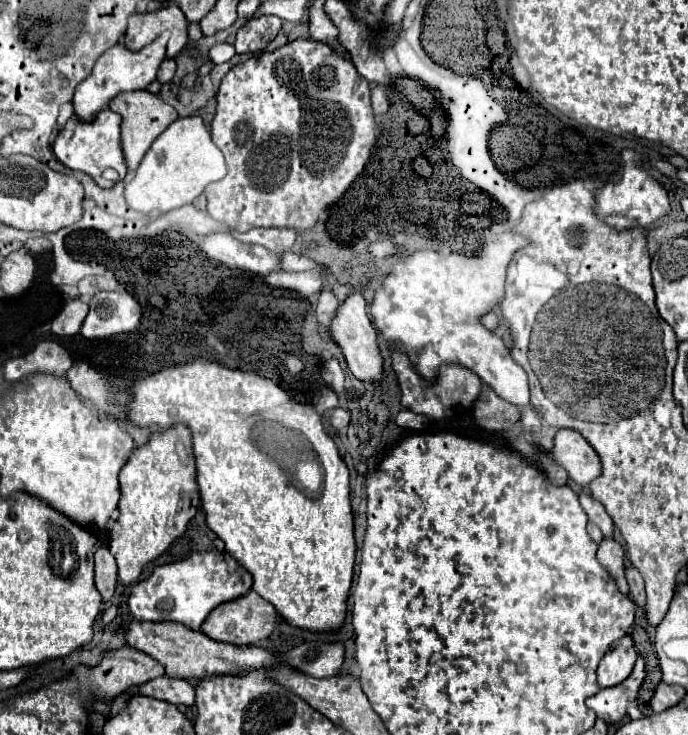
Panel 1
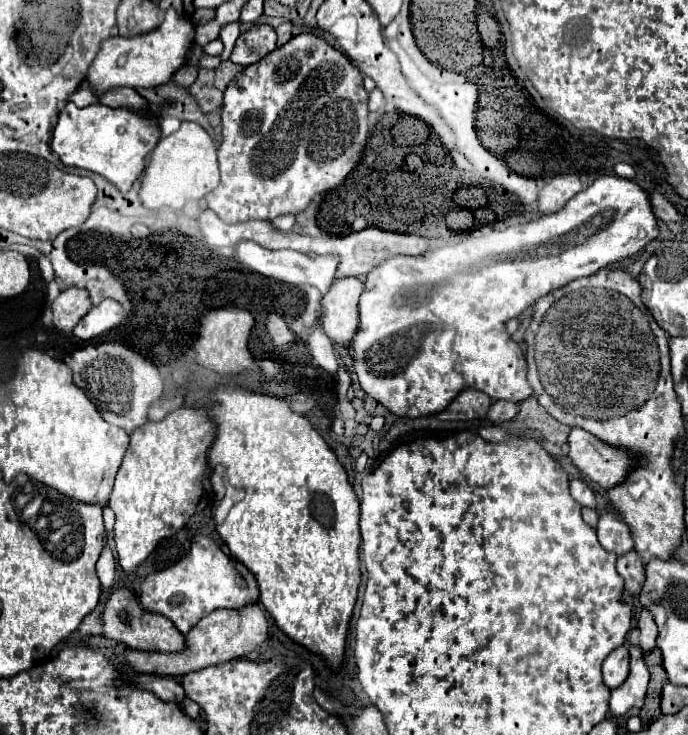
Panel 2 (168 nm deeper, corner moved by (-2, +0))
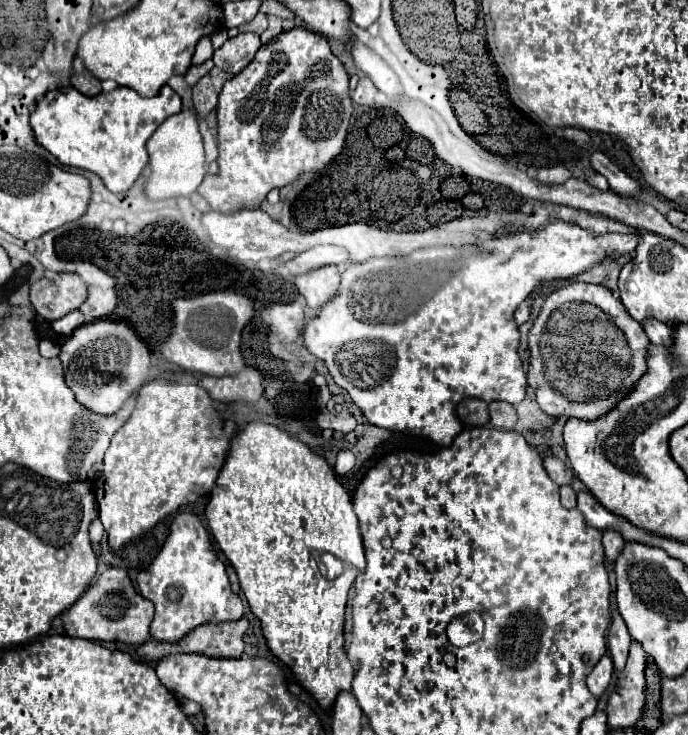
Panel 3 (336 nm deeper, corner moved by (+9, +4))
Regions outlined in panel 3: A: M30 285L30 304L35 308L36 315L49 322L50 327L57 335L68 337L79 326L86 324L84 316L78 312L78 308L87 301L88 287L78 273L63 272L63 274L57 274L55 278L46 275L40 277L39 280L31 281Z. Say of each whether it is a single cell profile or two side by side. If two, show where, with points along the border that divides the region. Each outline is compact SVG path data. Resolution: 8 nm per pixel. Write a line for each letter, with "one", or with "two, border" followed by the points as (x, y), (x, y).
A: two, border (77, 310), (69, 311), (49, 322)

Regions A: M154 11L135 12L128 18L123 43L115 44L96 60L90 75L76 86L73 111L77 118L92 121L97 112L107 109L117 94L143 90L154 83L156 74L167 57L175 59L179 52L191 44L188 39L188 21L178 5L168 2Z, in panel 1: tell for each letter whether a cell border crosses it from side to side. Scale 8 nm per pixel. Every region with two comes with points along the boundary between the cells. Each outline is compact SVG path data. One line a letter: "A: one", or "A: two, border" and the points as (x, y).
A: two, border (122, 44), (136, 51), (167, 30), (170, 33), (166, 42), (167, 56)

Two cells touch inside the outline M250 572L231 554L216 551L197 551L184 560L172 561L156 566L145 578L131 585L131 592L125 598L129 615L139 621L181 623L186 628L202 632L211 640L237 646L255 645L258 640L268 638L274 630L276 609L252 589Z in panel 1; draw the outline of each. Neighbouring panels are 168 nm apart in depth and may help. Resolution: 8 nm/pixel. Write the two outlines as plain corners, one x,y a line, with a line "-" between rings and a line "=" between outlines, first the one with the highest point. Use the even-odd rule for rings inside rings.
197,551
184,560
158,565
147,577
133,583
130,594
125,596
125,608
139,621
171,621
200,631
214,608
245,596
252,585
250,572
231,554
226,551
=
251,589
245,596
218,606
208,614
199,632
211,640
237,646
255,645
258,640
268,638
274,630
277,618
276,609

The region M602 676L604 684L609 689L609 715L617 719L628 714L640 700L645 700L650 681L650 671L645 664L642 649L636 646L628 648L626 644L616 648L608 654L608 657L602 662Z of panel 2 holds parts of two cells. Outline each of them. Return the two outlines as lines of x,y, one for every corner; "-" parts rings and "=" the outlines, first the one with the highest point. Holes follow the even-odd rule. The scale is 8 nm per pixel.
626,644
608,654
601,667
604,684
608,689
617,688
628,678
629,662
630,654
=
632,646
629,654
628,678
617,688
609,689
609,715
617,719
628,714
640,700
645,700
651,676
642,649

